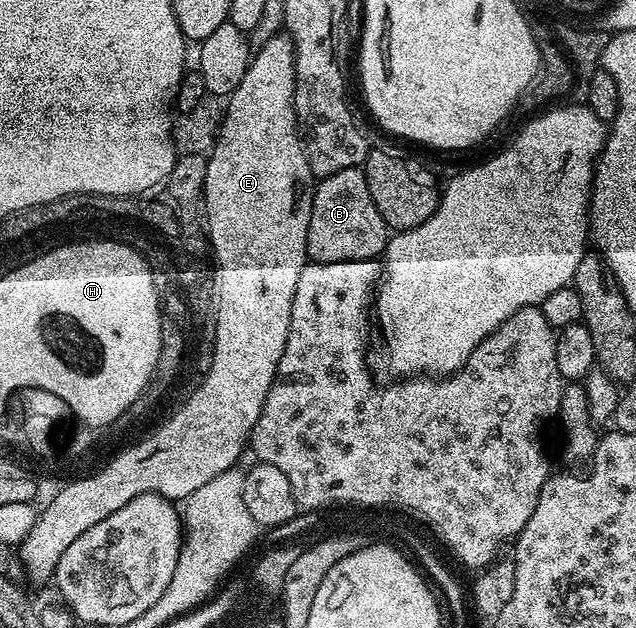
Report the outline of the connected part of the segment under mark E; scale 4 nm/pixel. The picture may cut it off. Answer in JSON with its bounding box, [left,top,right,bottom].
[19,34,315,584]

